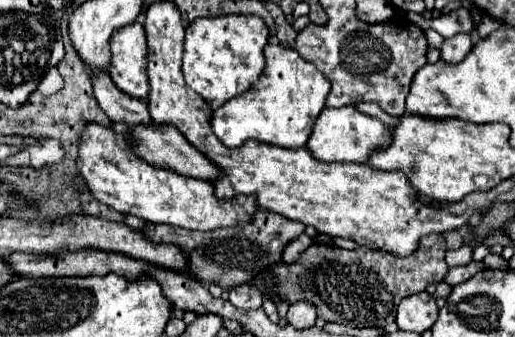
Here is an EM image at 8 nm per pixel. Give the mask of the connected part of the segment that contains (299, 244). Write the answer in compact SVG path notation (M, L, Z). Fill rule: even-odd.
M307 234L297 236L295 240L291 240L291 242L285 246L281 262L285 262L285 264L293 264L293 260L297 260L297 256L299 256L305 248L309 248L311 244L313 244L313 240L311 240Z

